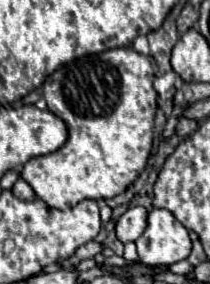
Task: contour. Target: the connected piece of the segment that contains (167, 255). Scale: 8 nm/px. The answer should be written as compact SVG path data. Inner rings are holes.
M153 208L145 232L135 240L137 254L147 266L169 266L185 260L191 252L187 228L169 210Z

